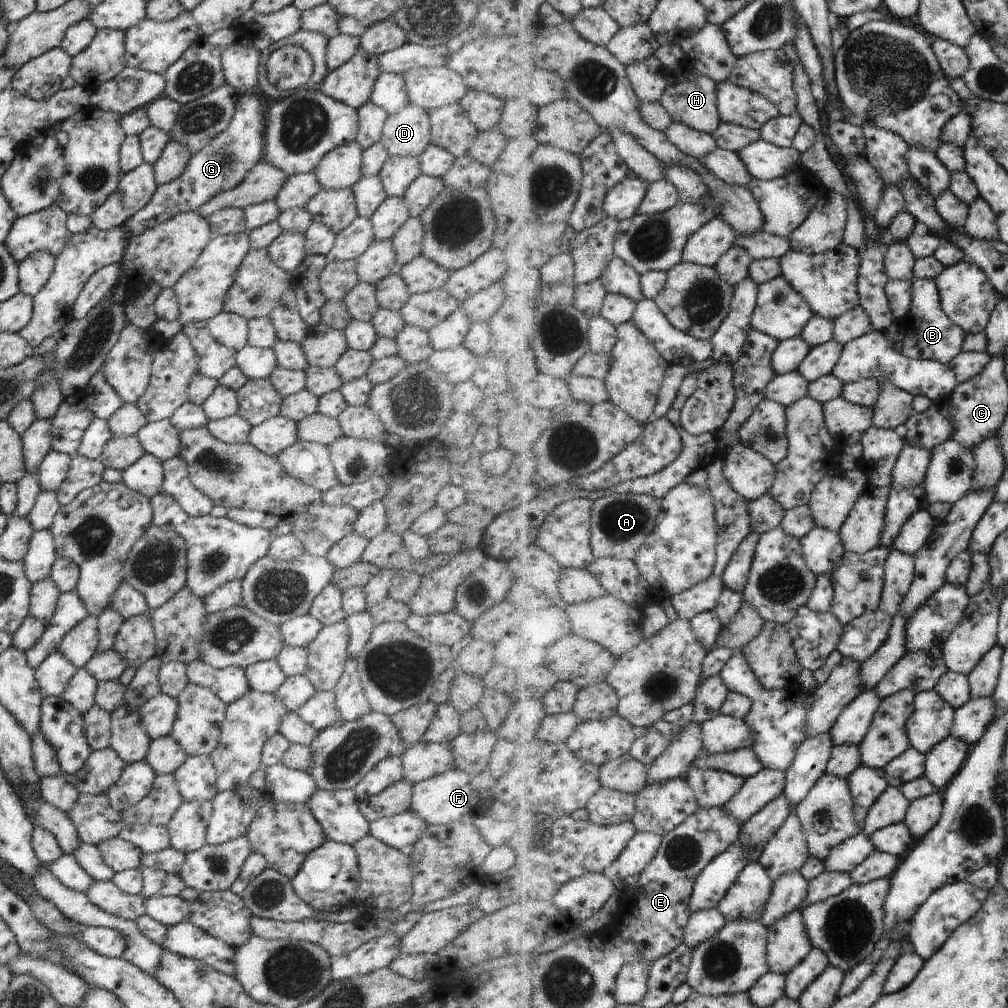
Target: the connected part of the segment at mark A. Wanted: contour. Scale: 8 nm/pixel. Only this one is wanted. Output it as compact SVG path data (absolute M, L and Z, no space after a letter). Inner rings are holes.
M618 493L600 498L594 503L592 516L592 544L597 558L635 559L648 536L656 530L662 512L663 499L647 494Z

